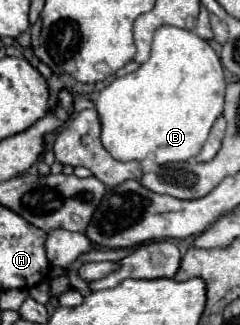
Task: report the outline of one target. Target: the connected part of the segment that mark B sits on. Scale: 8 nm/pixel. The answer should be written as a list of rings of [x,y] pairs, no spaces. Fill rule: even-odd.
[[[160,26],[152,56],[136,72],[116,78],[96,98],[102,144],[116,160],[154,158],[156,164],[194,158],[224,104],[224,68],[212,46],[190,30]]]

